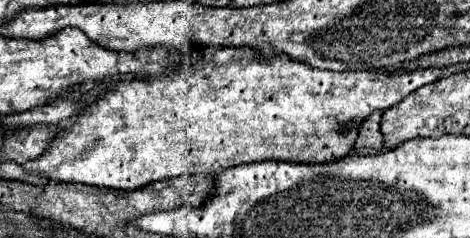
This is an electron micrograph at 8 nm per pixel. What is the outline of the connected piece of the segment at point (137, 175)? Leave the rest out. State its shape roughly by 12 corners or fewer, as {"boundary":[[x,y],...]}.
{"boundary":[[222,48],[116,84],[24,170],[134,190],[348,156],[452,68]]}

